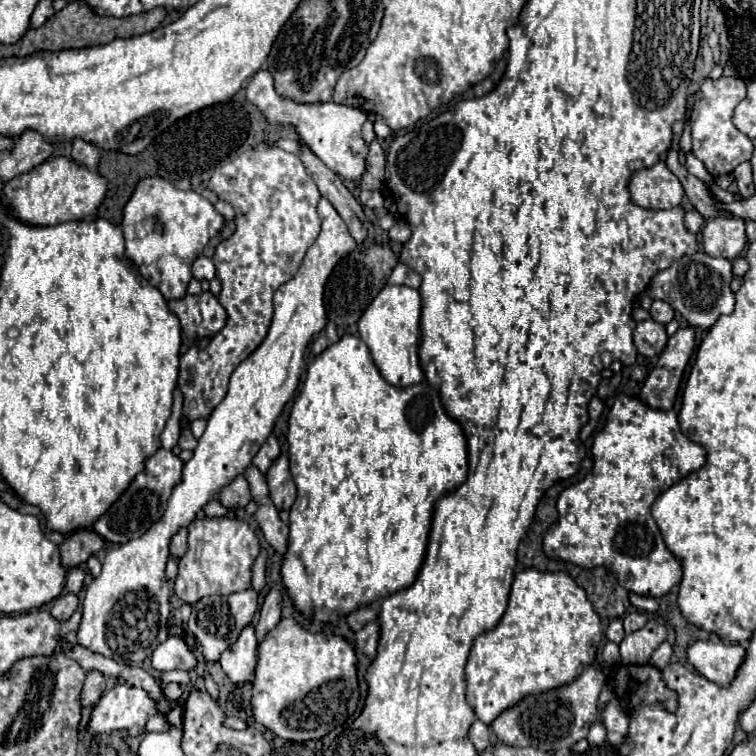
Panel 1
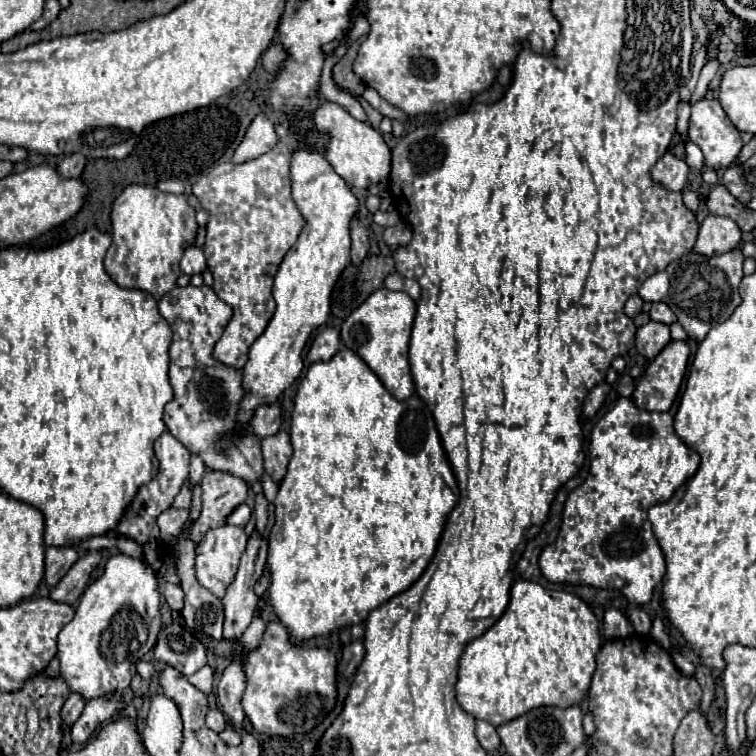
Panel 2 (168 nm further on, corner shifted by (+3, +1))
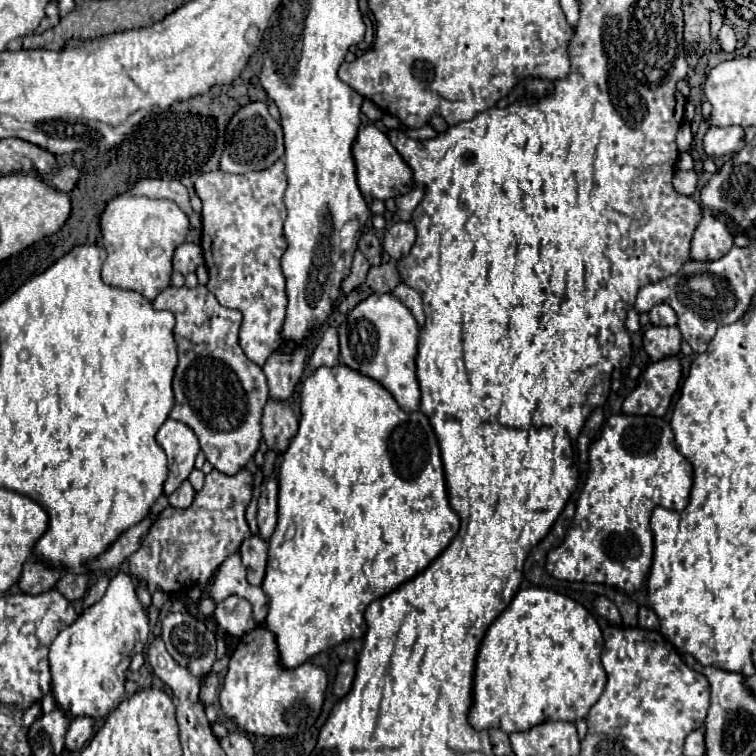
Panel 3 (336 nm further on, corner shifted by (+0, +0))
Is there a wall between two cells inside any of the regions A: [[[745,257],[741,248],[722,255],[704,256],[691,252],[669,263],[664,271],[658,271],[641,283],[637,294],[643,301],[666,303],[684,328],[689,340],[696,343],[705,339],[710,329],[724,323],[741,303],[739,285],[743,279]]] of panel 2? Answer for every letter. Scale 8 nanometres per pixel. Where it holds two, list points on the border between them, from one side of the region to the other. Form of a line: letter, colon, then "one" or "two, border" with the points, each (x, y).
A: one

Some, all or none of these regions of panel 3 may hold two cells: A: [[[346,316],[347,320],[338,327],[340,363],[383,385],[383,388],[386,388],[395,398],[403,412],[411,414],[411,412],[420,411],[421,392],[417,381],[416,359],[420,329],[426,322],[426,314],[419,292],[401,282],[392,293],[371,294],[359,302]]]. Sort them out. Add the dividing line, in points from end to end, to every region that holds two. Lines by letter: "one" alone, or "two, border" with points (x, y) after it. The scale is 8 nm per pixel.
A: two, border (391, 293), (410, 311), (419, 329)

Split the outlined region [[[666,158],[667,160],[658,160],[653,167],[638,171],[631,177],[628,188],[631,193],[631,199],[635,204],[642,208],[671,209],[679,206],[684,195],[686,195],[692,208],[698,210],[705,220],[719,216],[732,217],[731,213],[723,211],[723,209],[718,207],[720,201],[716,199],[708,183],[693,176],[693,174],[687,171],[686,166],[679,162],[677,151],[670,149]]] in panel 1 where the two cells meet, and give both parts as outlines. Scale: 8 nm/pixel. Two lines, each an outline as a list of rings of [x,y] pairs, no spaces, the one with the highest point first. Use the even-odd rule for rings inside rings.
[[[670,149],[666,158],[667,160],[664,162],[666,162],[671,172],[675,173],[675,176],[679,178],[692,208],[698,210],[705,220],[719,216],[732,217],[731,213],[723,211],[723,209],[718,207],[720,201],[716,199],[708,183],[693,176],[693,174],[687,171],[686,166],[679,162],[677,151]]]
[[[663,160],[635,173],[628,188],[632,201],[642,208],[671,209],[679,206],[685,195],[679,178]]]

